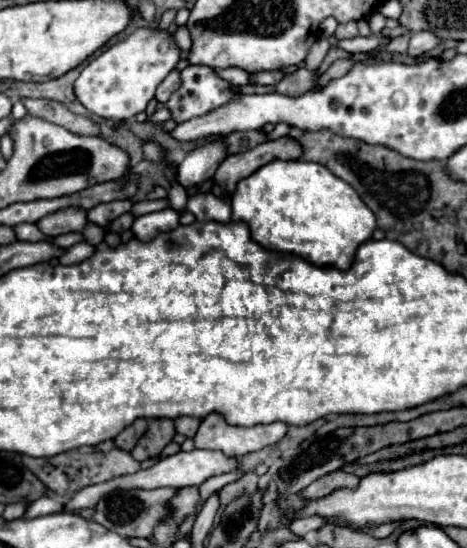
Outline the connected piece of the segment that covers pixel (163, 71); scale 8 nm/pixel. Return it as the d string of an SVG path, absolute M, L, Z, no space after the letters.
M137 28L125 40L113 44L95 60L91 60L75 80L77 100L101 118L115 122L129 120L143 112L155 96L157 86L181 60L181 48L175 44L173 34L159 28Z

